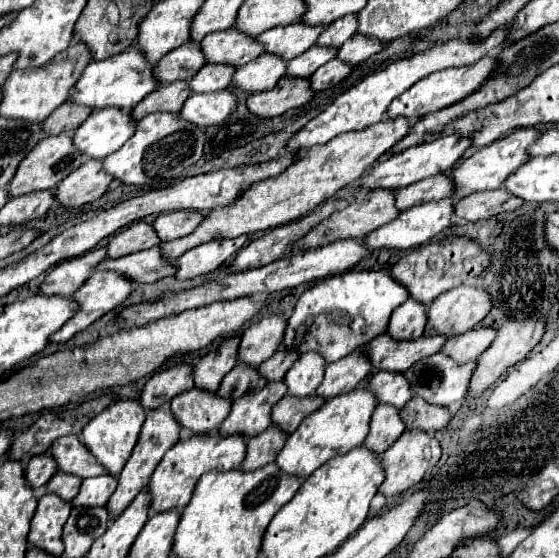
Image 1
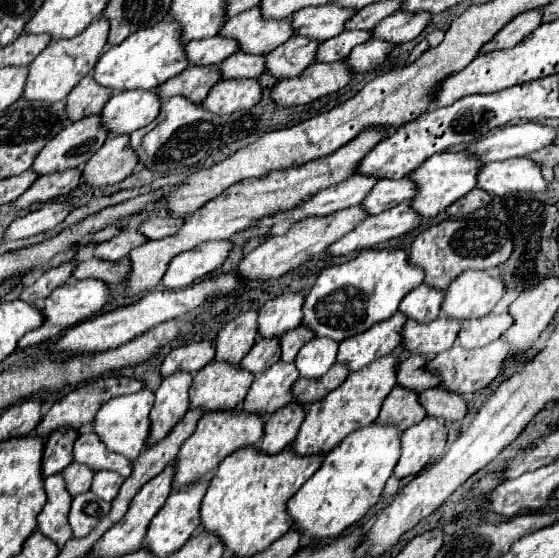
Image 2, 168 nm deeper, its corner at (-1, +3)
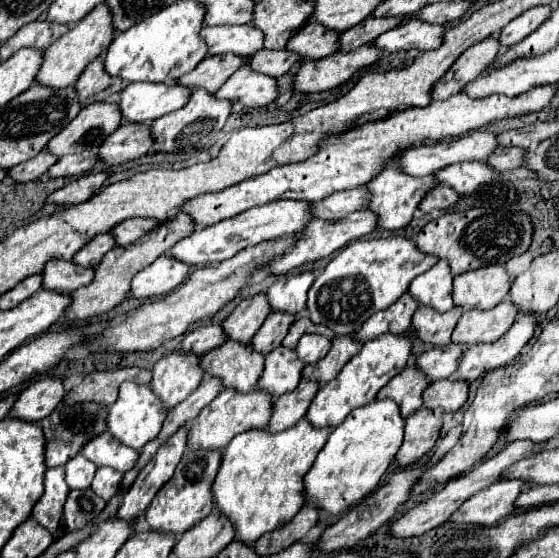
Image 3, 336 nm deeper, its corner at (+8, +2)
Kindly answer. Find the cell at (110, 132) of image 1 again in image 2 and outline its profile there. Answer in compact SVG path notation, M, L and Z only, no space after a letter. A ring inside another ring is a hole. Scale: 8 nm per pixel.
M130 90L114 92L104 106L100 120L108 134L132 134L134 130L150 124L160 110L162 100L156 90Z

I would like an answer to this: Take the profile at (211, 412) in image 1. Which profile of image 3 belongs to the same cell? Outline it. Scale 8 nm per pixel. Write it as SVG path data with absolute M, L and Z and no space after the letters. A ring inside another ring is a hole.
M227 341L205 353L201 357L201 367L205 377L221 377L225 387L247 393L255 389L263 373L265 355L257 353L251 345Z

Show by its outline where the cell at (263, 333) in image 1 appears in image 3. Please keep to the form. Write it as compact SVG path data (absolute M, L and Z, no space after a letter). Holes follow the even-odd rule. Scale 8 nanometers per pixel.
M305 271L273 283L271 289L267 291L273 311L303 313L307 303L307 291L309 291L309 285L313 285L313 281L315 281L313 271Z

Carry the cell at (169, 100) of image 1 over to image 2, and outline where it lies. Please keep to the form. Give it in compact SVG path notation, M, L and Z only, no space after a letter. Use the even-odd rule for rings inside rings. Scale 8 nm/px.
M188 66L184 72L162 84L158 88L158 96L162 96L164 100L172 96L186 96L190 102L200 104L218 80L218 66Z

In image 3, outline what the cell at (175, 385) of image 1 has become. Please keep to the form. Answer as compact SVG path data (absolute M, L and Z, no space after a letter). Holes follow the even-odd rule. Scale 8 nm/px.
M201 325L195 331L191 331L189 335L185 335L183 339L183 351L189 353L197 353L197 355L205 355L207 351L211 351L217 345L223 345L227 341L227 333L223 331L223 325Z

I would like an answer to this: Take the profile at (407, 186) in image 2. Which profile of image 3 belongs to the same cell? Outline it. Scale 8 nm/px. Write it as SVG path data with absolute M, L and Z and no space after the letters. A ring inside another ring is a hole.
M361 187L361 189L345 189L341 193L331 193L329 197L313 203L311 211L319 219L339 221L341 217L347 217L349 213L353 213L357 209L365 209L367 197L369 197L369 193L367 193L365 187Z

